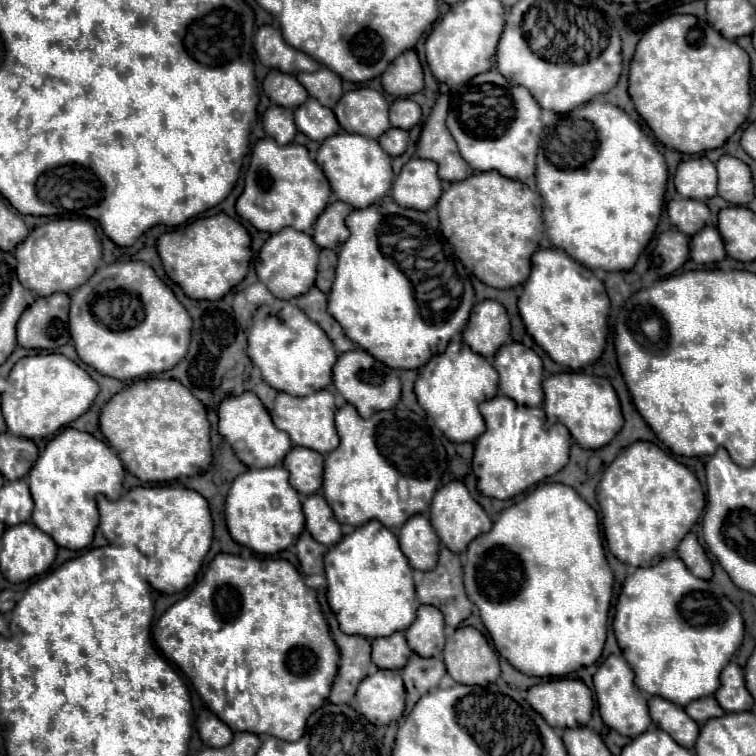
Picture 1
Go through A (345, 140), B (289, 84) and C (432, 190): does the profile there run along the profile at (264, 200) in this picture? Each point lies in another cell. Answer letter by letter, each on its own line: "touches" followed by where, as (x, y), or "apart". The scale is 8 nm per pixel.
A: touches (325, 176)
B: apart
C: apart

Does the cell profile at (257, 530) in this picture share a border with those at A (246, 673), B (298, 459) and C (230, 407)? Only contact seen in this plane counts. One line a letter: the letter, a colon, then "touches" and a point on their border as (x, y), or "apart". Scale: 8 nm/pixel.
A: touches (262, 554)
B: touches (290, 483)
C: touches (264, 467)

